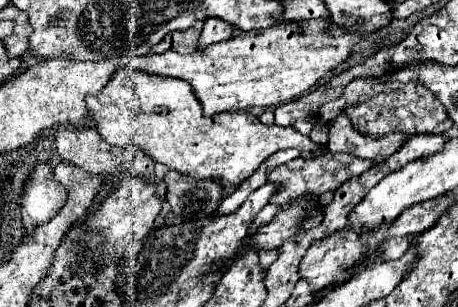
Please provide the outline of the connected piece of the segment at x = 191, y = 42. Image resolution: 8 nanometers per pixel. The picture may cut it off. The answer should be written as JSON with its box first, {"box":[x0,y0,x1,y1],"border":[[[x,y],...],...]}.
{"box":[153,20,203,54],"border":[[[197,20],[197,24],[193,28],[187,28],[183,32],[171,32],[169,36],[165,36],[159,44],[153,46],[153,52],[155,54],[161,54],[165,50],[175,50],[179,54],[189,54],[197,48],[199,44],[199,36],[201,36],[201,28],[203,28],[203,22]]]}

